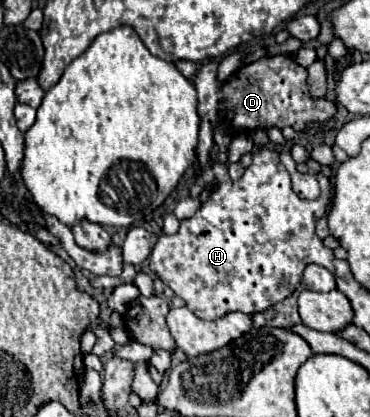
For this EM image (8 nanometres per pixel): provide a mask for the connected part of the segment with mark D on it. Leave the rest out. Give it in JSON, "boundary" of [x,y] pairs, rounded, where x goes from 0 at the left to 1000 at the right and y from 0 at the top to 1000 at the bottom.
{"boundary":[[[781,134],[705,139],[673,158],[646,163],[608,206],[586,201],[586,149],[559,149],[538,163],[527,182],[527,211],[538,235],[538,388],[559,398],[565,360],[576,350],[576,307],[597,278],[608,278],[619,307],[630,312],[689,312],[727,302],[792,302],[803,317],[824,307],[830,293],[878,293],[889,288],[911,254],[878,235],[841,240],[830,221],[830,173],[819,158],[803,158]]]}

